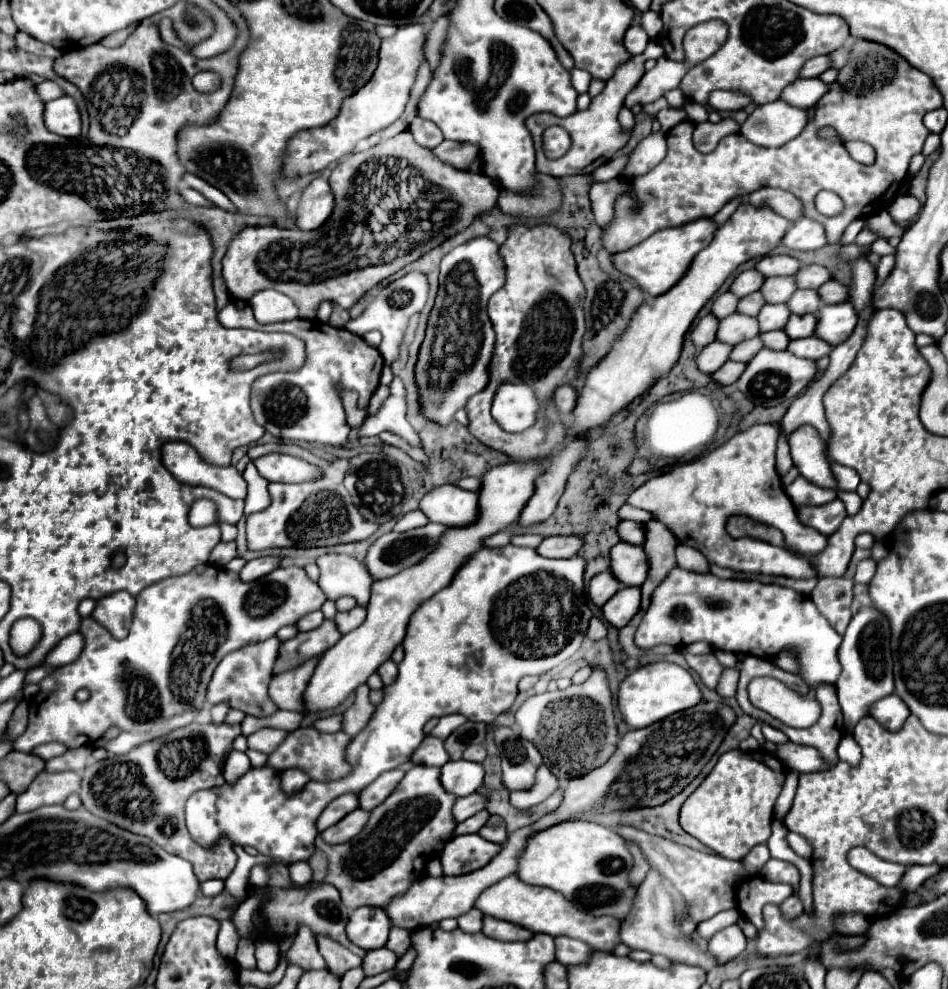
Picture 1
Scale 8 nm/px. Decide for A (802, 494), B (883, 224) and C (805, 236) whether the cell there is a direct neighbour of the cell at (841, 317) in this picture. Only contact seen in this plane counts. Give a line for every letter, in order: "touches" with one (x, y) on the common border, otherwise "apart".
A: apart
B: apart
C: apart

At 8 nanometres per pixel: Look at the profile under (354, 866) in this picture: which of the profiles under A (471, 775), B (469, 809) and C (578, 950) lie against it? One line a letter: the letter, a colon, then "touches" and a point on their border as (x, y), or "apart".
A: touches (443, 787)
B: touches (451, 811)
C: apart

